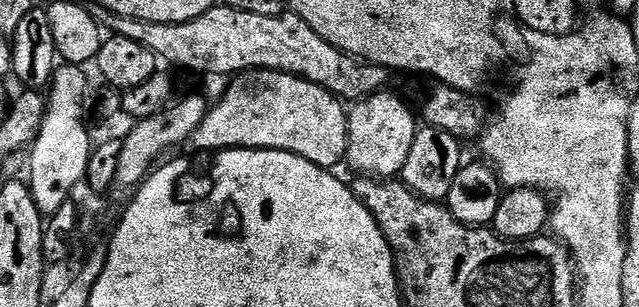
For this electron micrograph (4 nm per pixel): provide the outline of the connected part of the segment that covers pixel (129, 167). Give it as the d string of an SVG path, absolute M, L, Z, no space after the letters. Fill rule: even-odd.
M186 95L182 100L180 99L171 102L170 106L152 117L137 120L131 126L134 128L127 135L124 135L122 148L120 149L120 157L116 165L116 177L114 178L115 188L137 188L145 180L146 176L150 174L155 164L163 158L161 155L169 147L174 147L184 142L185 139L187 142L193 136L195 129L204 121L208 110L208 103L205 103L198 95Z

